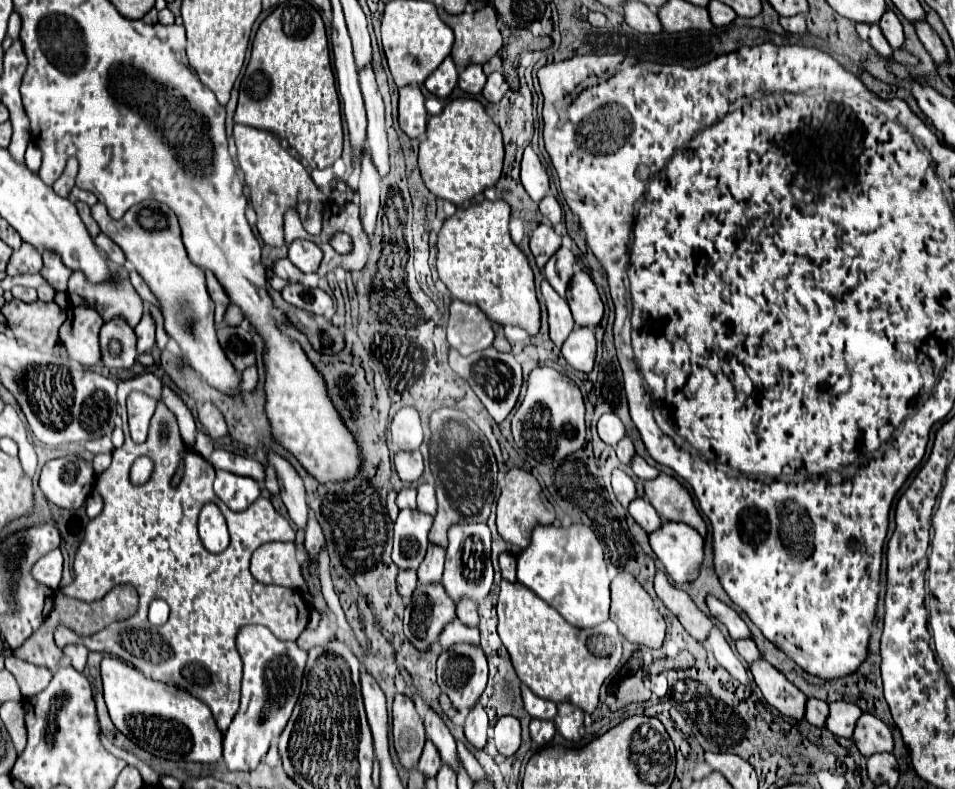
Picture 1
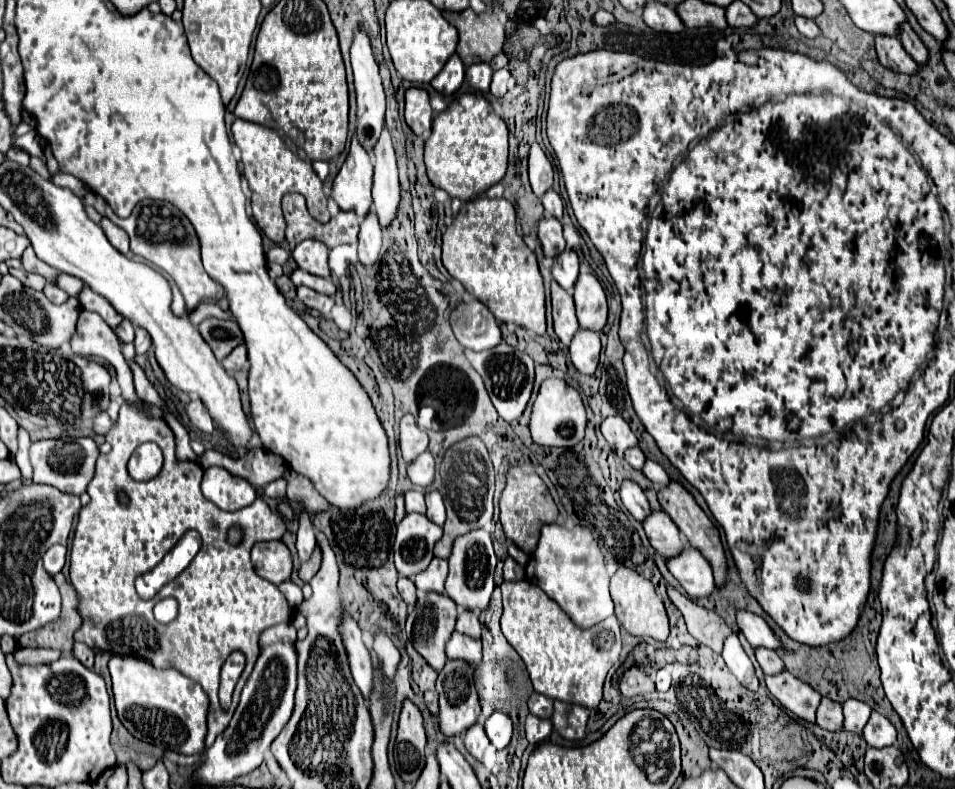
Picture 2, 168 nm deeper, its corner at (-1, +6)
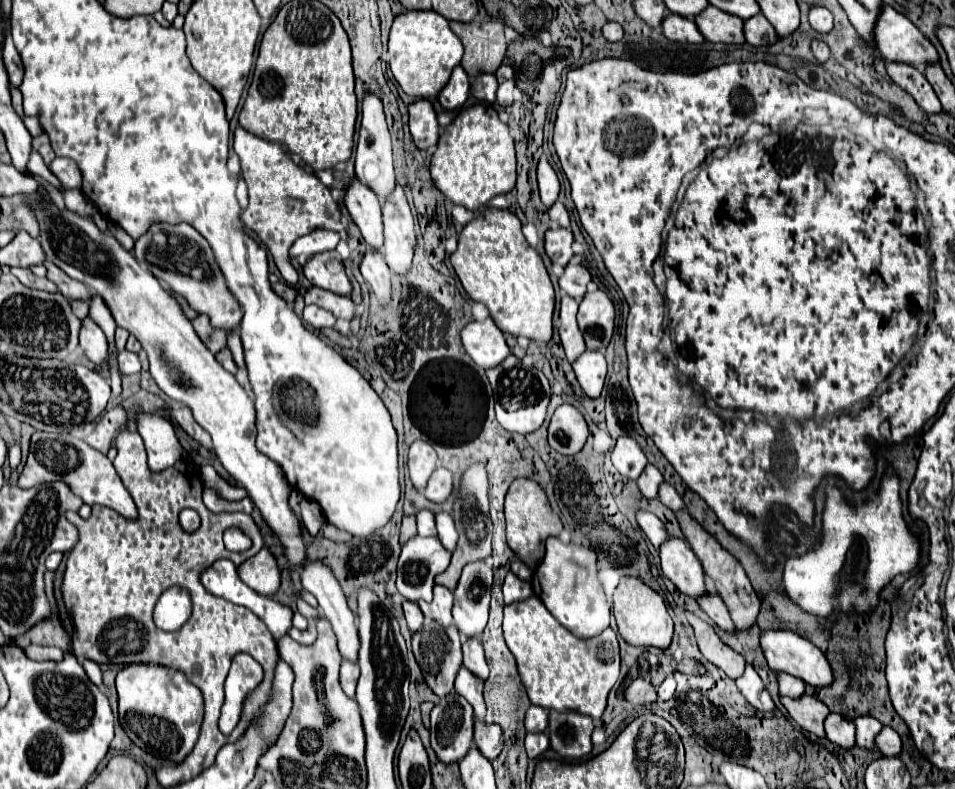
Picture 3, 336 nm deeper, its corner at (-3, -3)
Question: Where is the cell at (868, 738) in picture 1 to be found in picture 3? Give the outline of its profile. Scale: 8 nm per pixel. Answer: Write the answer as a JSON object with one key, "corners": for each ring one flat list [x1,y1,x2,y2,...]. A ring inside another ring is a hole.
{"corners":[[883,727,883,731,877,735,877,749,883,755,899,755,901,753,901,737,891,727]]}

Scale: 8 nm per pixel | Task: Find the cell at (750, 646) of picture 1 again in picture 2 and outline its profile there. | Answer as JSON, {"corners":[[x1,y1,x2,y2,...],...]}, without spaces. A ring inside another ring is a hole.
{"corners":[[759,646,759,648,755,648,755,658,765,674,777,674,777,672,785,670,785,666,775,650,767,650,767,648]]}

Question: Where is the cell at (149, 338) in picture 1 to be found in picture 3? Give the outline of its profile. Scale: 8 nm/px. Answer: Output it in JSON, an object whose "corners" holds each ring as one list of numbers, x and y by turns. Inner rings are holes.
{"corners":[[121,351,119,353,119,371,121,375,133,375,133,373,139,373,141,371,141,361,135,353,129,353,129,351]]}

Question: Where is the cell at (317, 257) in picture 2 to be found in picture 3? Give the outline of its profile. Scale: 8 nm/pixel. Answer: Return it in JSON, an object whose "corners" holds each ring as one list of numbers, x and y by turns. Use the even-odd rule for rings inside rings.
{"corners":[[337,251,315,255,305,265,303,273,311,281,311,285,327,289,327,291,333,291,337,295,351,295,351,291,353,291,351,281,345,275,341,255]]}

